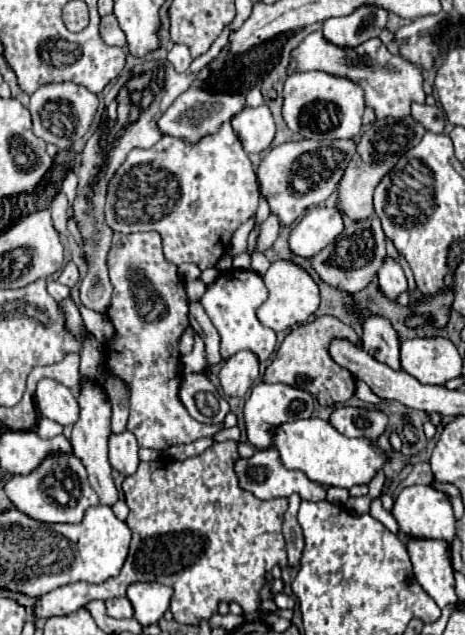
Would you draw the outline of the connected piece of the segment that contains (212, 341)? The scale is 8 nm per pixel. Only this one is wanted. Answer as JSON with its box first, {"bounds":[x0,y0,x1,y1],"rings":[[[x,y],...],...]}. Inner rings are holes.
{"bounds":[189,302,221,374],"rings":[[[193,302],[189,306],[189,324],[191,328],[203,338],[205,342],[205,368],[201,370],[201,374],[207,374],[211,366],[219,364],[221,362],[221,354],[219,354],[219,334],[215,330],[215,326],[211,324],[209,316],[205,314],[203,306],[199,302]]]}

